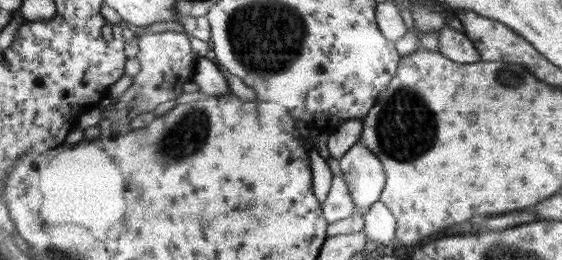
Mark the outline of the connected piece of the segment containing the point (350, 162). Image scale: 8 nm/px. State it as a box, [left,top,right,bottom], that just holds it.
[339,142,386,215]

